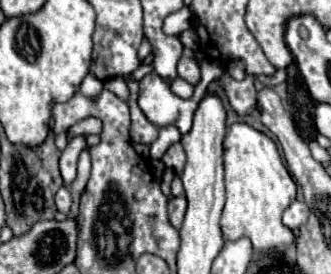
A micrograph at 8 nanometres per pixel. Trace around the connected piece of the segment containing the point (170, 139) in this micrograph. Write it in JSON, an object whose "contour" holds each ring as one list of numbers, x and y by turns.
{"contour":[[163,127,160,129,159,136,157,141,151,145,151,159,161,159,163,157,163,153,173,145,173,143,177,143,179,141,179,131,177,129,173,129,173,127]]}

